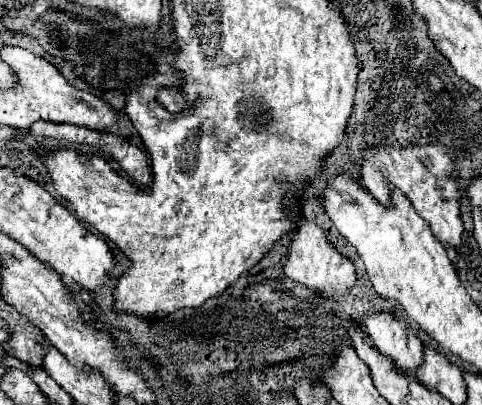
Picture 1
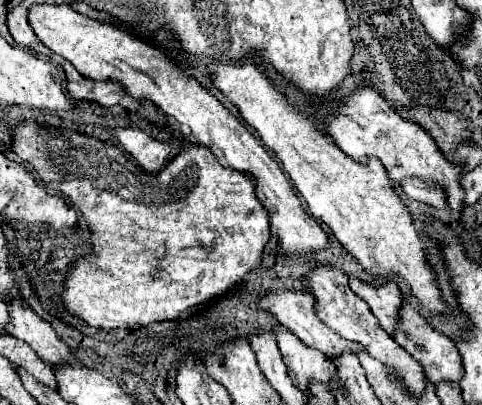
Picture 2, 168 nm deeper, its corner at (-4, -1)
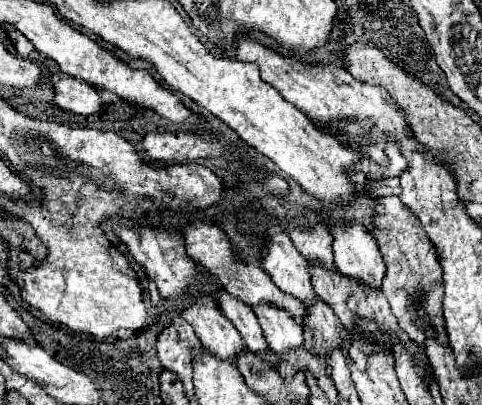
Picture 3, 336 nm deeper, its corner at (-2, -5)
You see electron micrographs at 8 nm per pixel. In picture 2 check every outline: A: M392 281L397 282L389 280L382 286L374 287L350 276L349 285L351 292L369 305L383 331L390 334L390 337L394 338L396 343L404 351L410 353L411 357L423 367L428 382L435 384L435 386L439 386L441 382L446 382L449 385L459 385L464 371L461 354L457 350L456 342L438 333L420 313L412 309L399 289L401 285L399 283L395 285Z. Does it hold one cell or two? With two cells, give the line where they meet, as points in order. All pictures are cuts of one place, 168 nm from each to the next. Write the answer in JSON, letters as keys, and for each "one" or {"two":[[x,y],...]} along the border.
{"A":{"two":[[403,297],[401,299],[400,315],[393,333],[394,337]]}}

